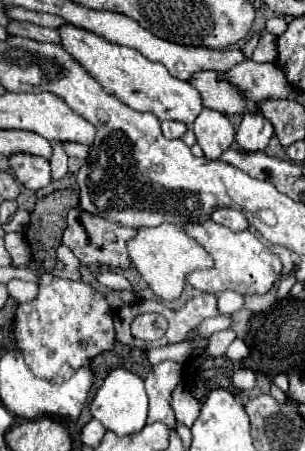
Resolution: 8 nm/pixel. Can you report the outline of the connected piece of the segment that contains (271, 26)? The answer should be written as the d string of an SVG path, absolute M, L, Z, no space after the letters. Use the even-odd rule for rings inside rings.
M275 16L275 18L269 18L267 20L267 26L265 26L267 32L275 34L275 36L281 36L285 30L287 30L287 20L283 16Z

